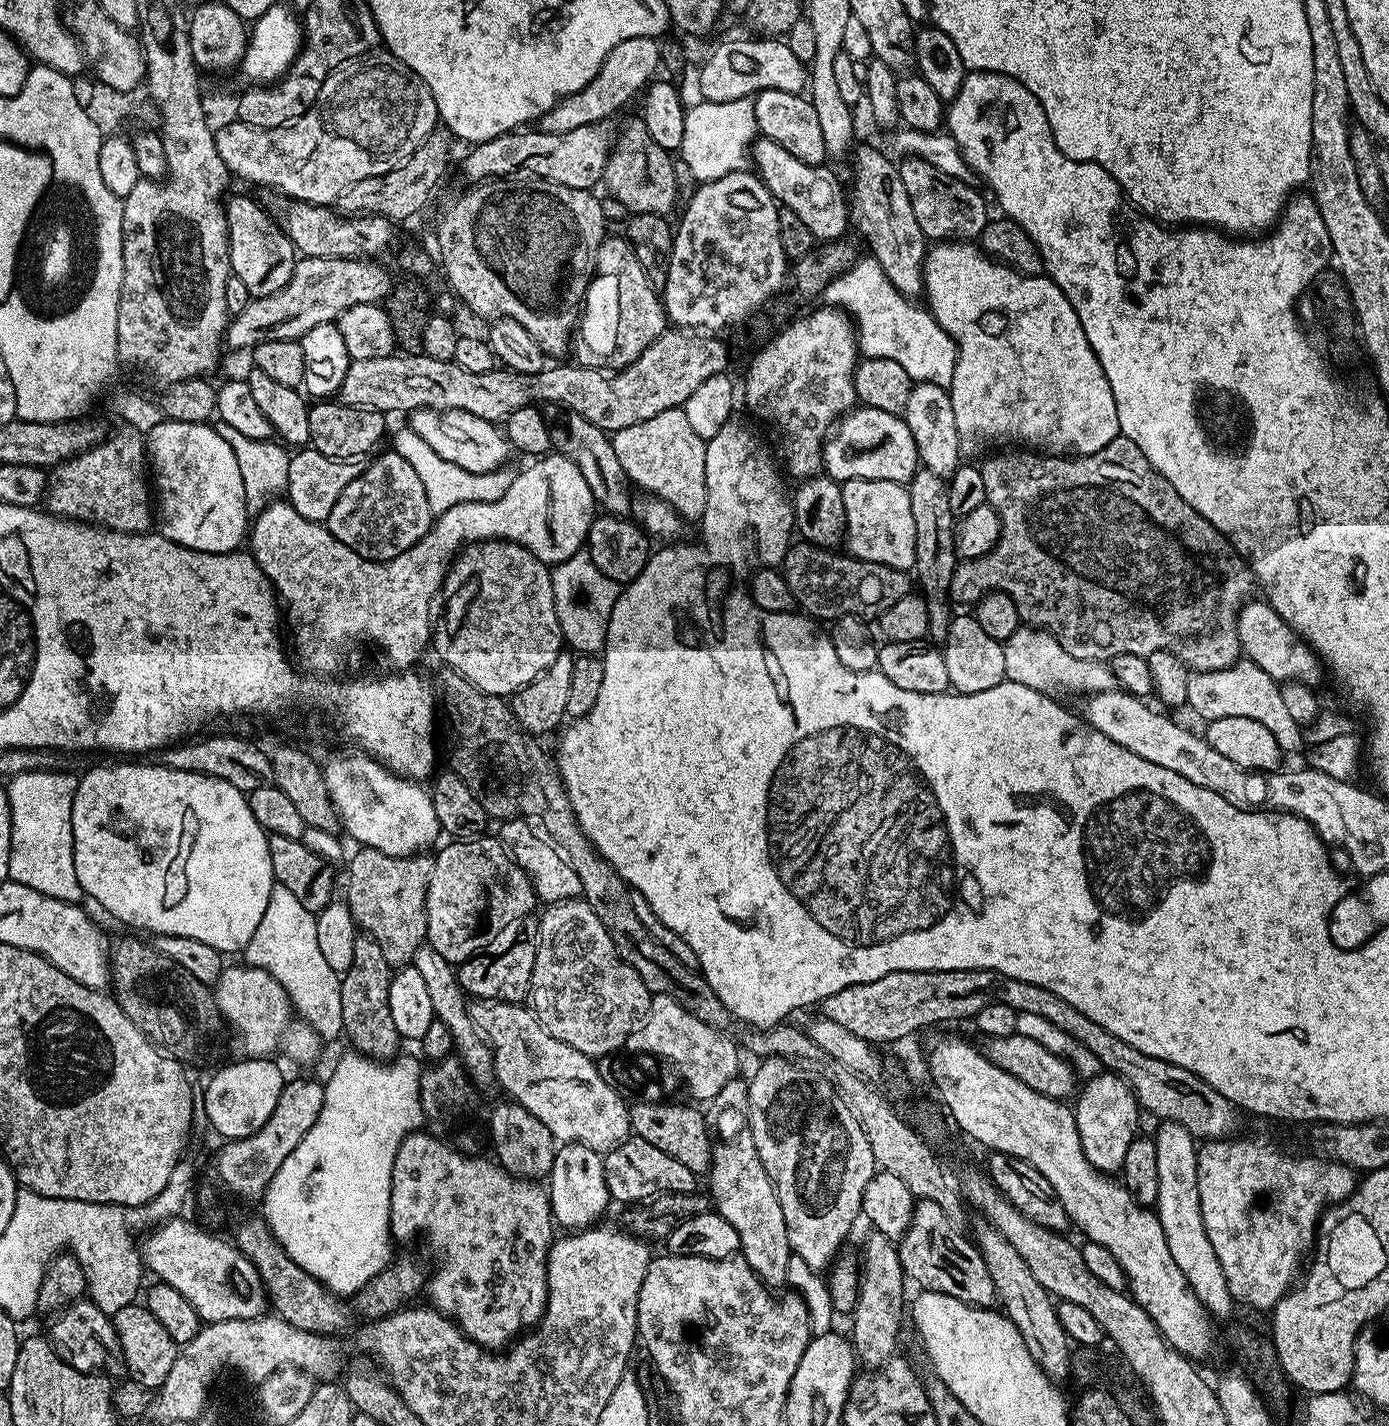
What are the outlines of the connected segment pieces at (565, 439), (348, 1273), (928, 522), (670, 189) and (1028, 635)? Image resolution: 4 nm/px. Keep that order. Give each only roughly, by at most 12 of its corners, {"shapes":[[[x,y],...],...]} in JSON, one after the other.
{"shapes":[[[582,414],[548,420],[552,448],[582,470],[605,513],[628,516],[611,435]],[[355,1050],[262,1197],[341,1298],[388,1268],[422,1064]],[[921,467],[907,485],[914,576],[928,636],[943,642],[958,563],[945,477]],[[633,118],[619,129],[603,187],[629,213],[667,217],[673,157]],[[1043,628],[1003,642],[1007,679],[1039,692],[1110,692],[1103,660],[1074,658]]]}

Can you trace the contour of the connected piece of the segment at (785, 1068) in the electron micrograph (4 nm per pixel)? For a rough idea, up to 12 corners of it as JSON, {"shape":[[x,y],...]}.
{"shape":[[782,1056],[748,1129],[792,1255],[831,1268],[877,1172],[831,1079]]}

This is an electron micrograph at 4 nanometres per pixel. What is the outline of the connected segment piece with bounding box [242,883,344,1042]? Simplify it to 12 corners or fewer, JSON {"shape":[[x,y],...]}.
{"shape":[[273,883],[245,965],[269,972],[328,1042],[344,1031],[340,976],[313,912]]}

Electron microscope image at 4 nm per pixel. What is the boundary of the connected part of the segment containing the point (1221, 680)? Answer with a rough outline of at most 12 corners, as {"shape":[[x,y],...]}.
{"shape":[[1241,658],[1192,672],[1187,705],[1204,720],[1262,722],[1283,753],[1298,751],[1302,726],[1280,684]]}

